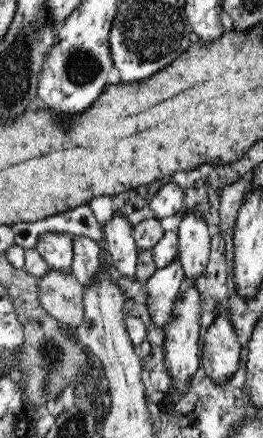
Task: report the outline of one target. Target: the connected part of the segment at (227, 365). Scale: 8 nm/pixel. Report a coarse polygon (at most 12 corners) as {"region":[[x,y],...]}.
{"region":[[228,306],[203,342],[202,366],[223,385],[238,370],[240,342]]}

